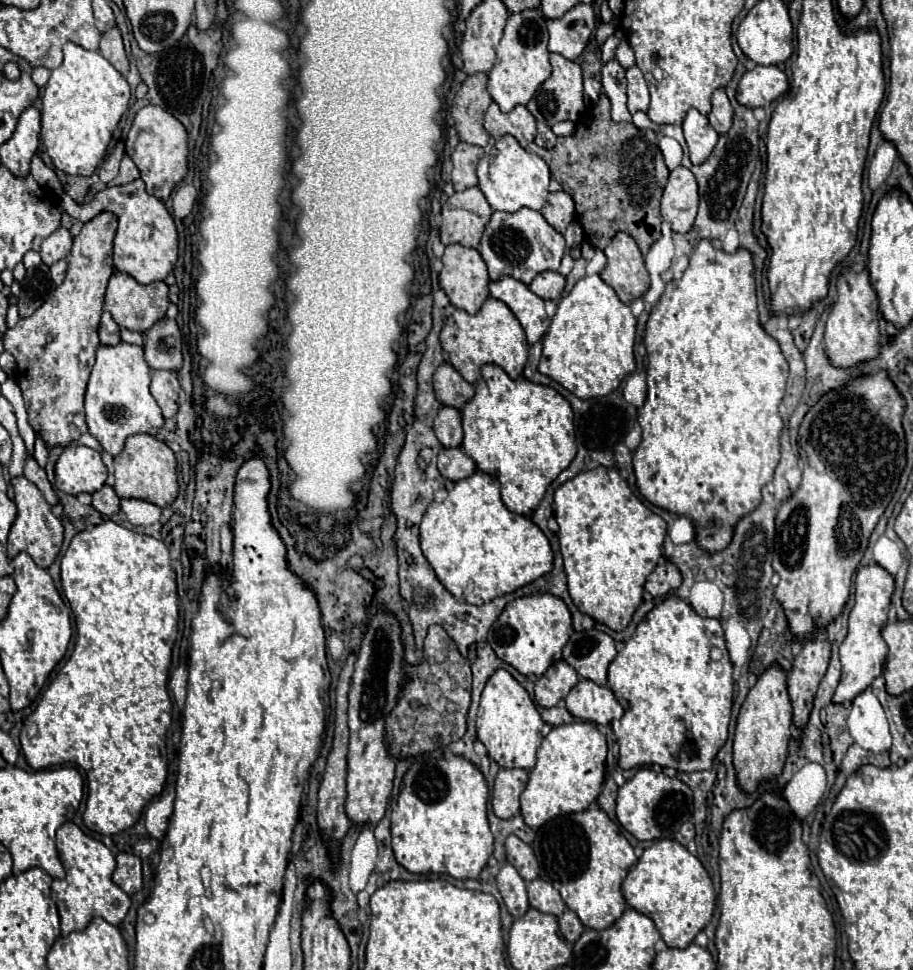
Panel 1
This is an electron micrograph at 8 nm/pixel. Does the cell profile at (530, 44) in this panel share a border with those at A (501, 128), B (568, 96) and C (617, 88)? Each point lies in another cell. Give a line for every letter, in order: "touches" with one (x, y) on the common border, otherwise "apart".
A: touches (511, 109)
B: touches (544, 80)
C: apart

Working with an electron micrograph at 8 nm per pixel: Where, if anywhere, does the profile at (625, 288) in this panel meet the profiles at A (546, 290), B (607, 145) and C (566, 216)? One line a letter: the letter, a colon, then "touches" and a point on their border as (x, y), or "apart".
A: apart
B: touches (629, 236)
C: apart

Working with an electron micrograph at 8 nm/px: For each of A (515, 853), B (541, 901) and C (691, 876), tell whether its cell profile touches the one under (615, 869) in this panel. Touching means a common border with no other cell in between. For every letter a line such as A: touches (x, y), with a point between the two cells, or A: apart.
A: touches (536, 859)
B: touches (556, 889)
C: touches (623, 881)

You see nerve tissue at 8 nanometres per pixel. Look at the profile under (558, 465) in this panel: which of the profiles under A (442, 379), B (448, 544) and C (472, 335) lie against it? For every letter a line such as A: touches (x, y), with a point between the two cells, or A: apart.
A: touches (470, 398)
B: touches (500, 493)
C: touches (501, 368)

